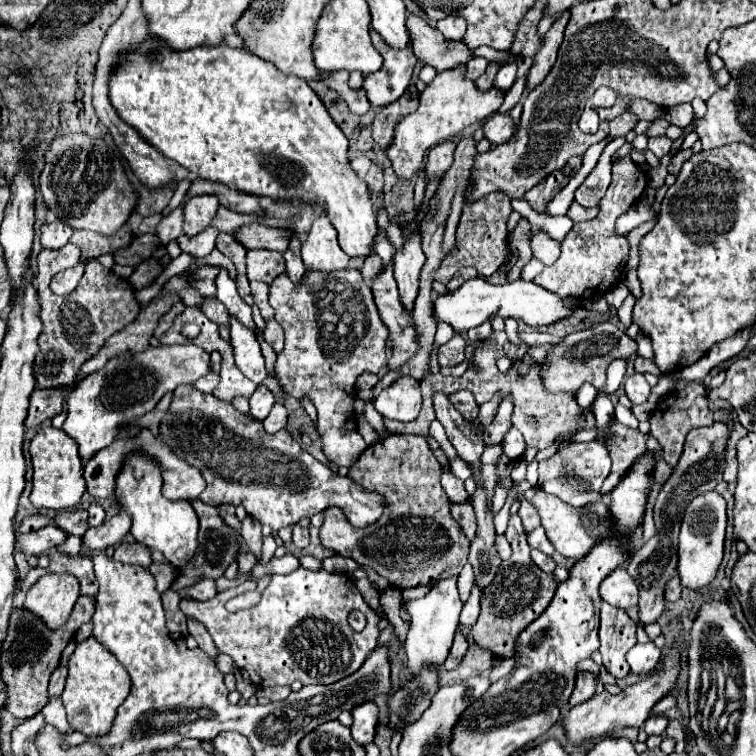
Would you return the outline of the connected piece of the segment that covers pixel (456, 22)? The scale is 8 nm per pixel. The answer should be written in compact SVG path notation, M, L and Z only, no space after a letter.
M449 16L449 18L443 18L437 22L437 30L443 34L445 40L463 40L467 24L459 16Z

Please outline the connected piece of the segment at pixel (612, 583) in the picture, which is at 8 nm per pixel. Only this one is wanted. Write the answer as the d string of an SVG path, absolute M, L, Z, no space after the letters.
M617 568L615 572L611 572L611 576L607 576L607 580L603 580L599 594L611 606L617 606L623 610L633 610L639 604L637 584L631 580L631 576L629 576L629 572L625 572L625 568Z

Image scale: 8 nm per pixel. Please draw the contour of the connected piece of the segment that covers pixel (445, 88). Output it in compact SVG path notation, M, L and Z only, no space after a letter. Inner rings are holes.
M453 68L451 72L439 72L437 78L427 84L423 94L419 96L419 108L401 118L395 128L393 144L387 148L387 156L393 164L393 170L399 178L413 178L423 164L423 156L429 148L441 144L443 140L451 140L459 136L465 128L483 122L487 116L495 114L503 104L506 92L496 88L480 91L475 82L465 78L463 68Z

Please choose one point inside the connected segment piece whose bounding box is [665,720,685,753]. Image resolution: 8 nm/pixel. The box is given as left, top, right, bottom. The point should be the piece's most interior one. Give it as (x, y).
(673, 730)

